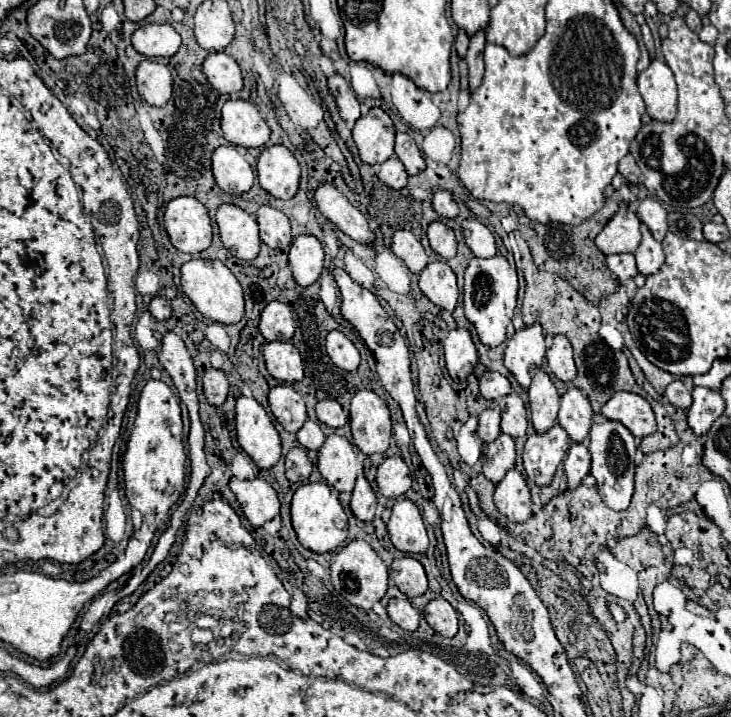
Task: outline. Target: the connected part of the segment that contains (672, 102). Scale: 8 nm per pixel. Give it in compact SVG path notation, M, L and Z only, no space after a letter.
M653 59L651 65L643 73L639 73L639 93L651 119L671 121L675 117L677 85L665 61Z

